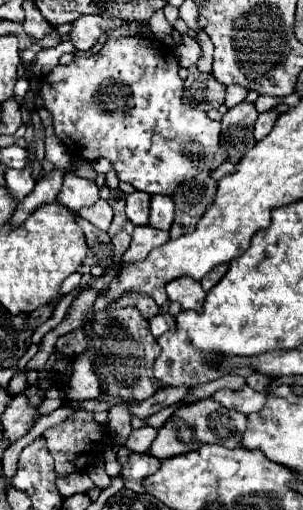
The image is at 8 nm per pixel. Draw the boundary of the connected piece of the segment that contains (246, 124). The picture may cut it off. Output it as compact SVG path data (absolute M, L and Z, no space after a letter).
M241 101L239 105L231 107L223 119L223 131L221 131L221 143L223 149L229 153L229 161L239 161L247 151L253 149L253 127L259 113L253 103Z

